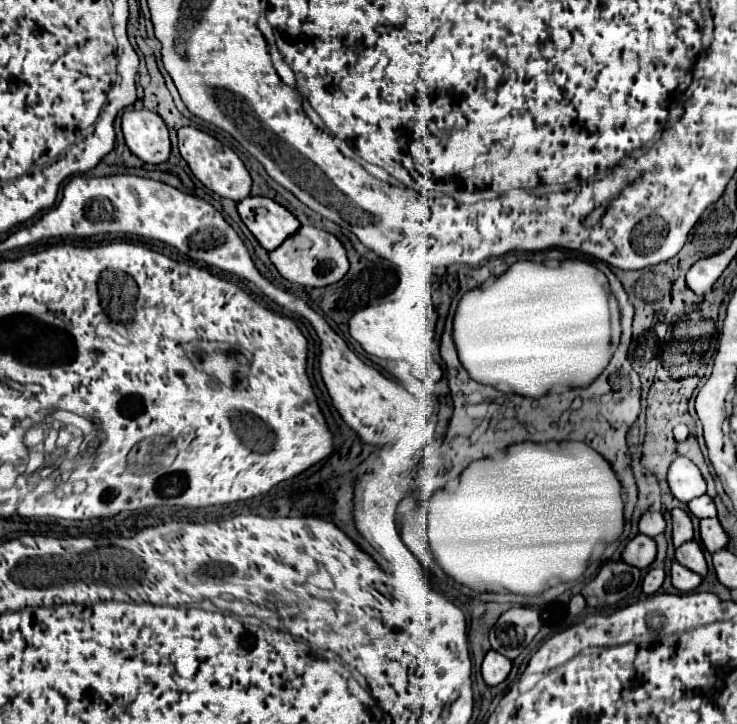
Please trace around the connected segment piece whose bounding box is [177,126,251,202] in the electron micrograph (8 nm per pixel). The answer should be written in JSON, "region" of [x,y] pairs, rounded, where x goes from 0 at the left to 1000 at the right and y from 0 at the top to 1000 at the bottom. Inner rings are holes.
{"region":[[[262,174],[246,177],[240,191],[243,191],[243,210],[246,210],[246,215],[251,218],[254,229],[262,238],[262,243],[278,260],[284,260],[286,265],[292,265],[292,268],[297,268],[303,273],[313,273],[319,279],[327,279],[330,273],[338,271],[341,243],[338,243],[332,227],[327,224],[327,218],[313,204],[303,202],[297,193],[292,193],[281,182],[275,182],[270,177],[262,177]]]}

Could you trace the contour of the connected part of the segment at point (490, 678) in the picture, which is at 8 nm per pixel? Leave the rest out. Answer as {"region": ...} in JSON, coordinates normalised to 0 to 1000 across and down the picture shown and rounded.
{"region":[[[664,898],[655,909],[655,917],[653,917],[653,934],[658,939],[661,948],[674,948],[677,942],[682,942],[688,936],[693,925],[693,912],[680,906],[677,901],[672,898]]]}

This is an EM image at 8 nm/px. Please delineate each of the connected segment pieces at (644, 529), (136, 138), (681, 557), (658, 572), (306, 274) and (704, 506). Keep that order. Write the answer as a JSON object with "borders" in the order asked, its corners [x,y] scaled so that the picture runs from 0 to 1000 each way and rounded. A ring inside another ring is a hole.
{"borders":[[[[875,707],[870,715],[867,715],[867,735],[875,738],[875,740],[891,740],[902,732],[902,718],[900,718],[900,710],[897,707]]],[[[170,152],[167,185],[175,207],[199,227],[227,224],[232,213],[229,182],[221,163],[202,152]]],[[[935,746],[935,749],[929,749],[927,754],[921,754],[921,757],[916,760],[916,773],[919,773],[924,782],[929,782],[929,785],[951,793],[951,796],[959,793],[957,768],[954,768],[954,762],[951,762],[951,757],[948,757],[948,751],[946,751],[943,746]]],[[[886,785],[886,787],[881,787],[881,790],[875,793],[875,798],[872,798],[872,818],[875,818],[875,820],[889,820],[889,818],[897,812],[900,801],[902,801],[900,785]]],[[[408,312],[379,343],[365,348],[365,359],[387,387],[408,392],[408,395],[446,395],[452,390],[460,390],[474,373],[465,337],[452,323],[425,312]],[[433,365],[441,365],[444,378],[430,378]]],[[[954,682],[954,685],[948,685],[948,688],[940,688],[940,691],[935,693],[935,704],[938,704],[946,715],[973,713],[970,696],[967,696],[967,691],[965,691],[959,682]]]]}

